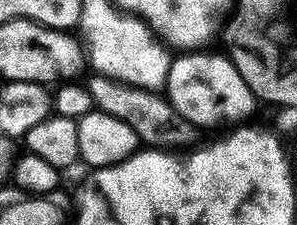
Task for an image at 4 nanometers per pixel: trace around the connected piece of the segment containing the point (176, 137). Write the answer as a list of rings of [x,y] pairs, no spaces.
[[[95,73],[93,77],[94,79],[89,79],[88,85],[95,107],[108,116],[116,116],[116,120],[124,120],[124,124],[128,124],[128,128],[136,132],[139,143],[167,152],[182,152],[185,151],[182,150],[185,146],[194,148],[199,145],[199,127],[184,120],[184,116],[180,116],[180,112],[176,112],[174,105],[161,93],[141,90],[138,86],[129,86],[127,82],[115,82],[114,79],[99,73]]]

